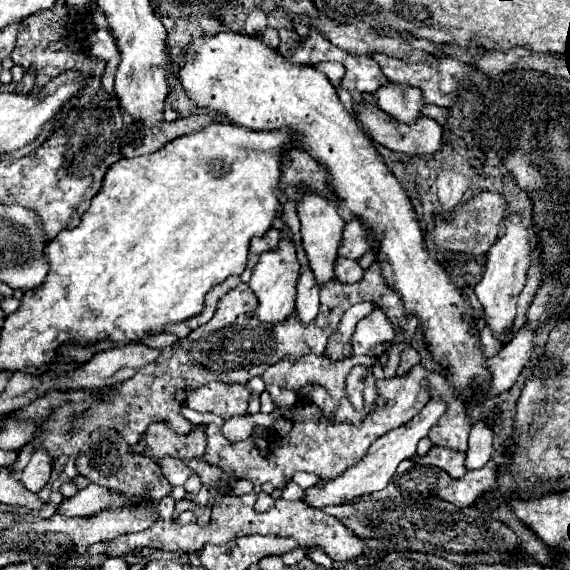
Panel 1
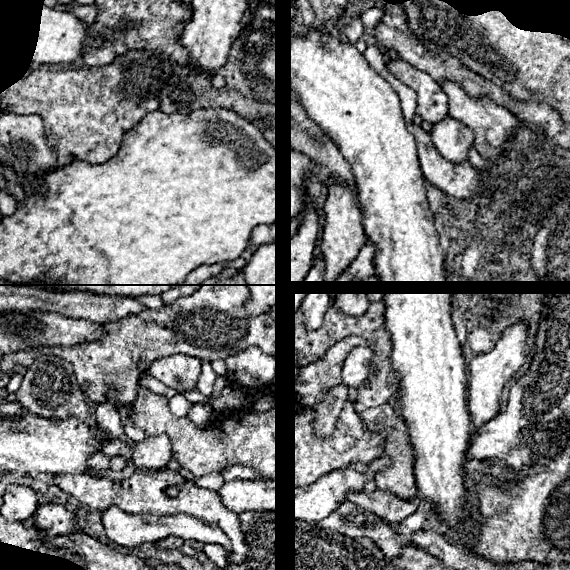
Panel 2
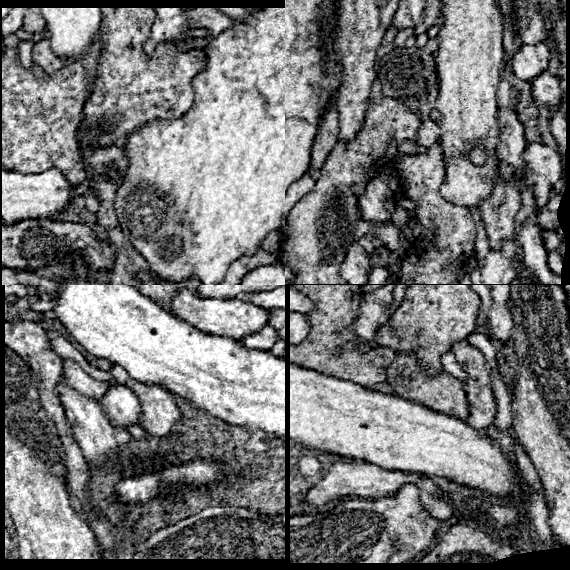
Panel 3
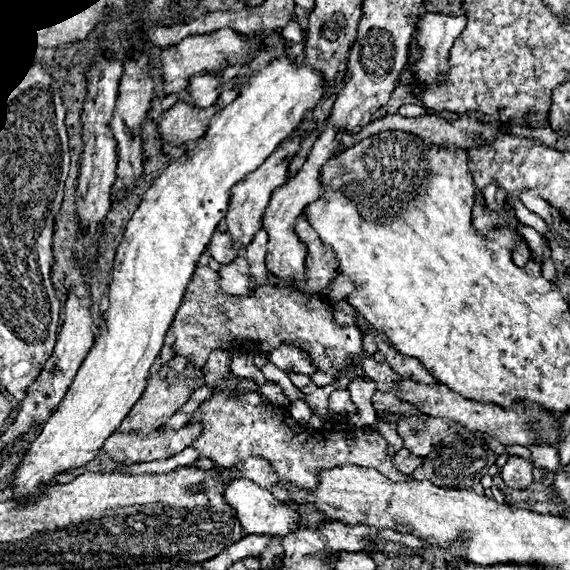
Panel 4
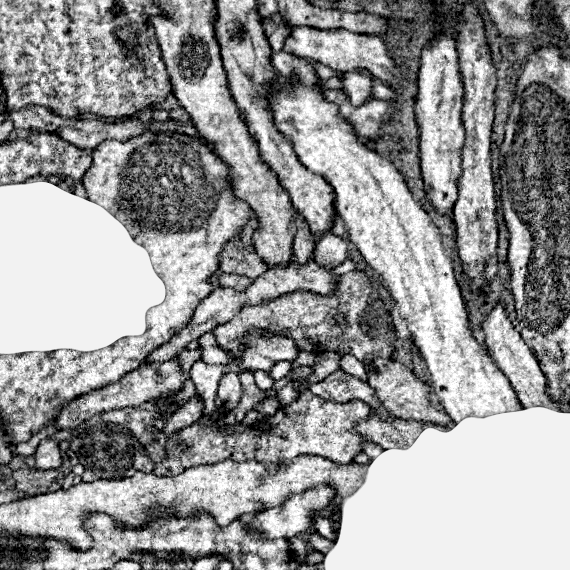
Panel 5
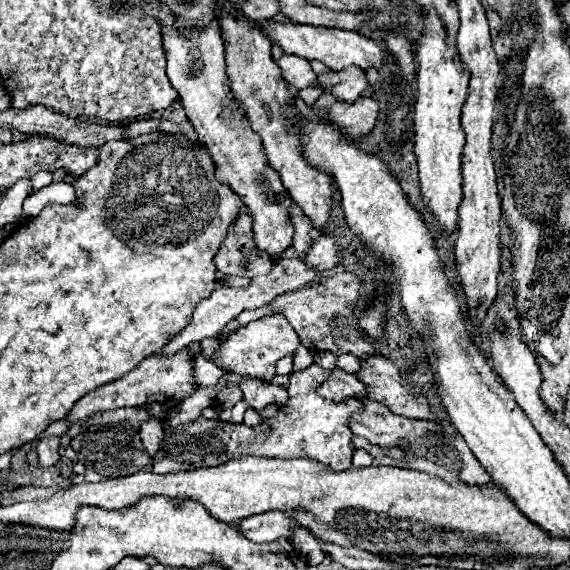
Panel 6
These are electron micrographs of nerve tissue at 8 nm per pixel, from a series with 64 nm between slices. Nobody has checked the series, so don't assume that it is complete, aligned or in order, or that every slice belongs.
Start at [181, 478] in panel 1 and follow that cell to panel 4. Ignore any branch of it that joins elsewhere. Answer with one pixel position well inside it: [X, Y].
[403, 461]

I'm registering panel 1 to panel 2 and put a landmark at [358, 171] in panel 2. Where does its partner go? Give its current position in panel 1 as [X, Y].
[312, 159]

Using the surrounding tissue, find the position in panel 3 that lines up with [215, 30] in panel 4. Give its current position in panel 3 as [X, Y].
[55, 398]

